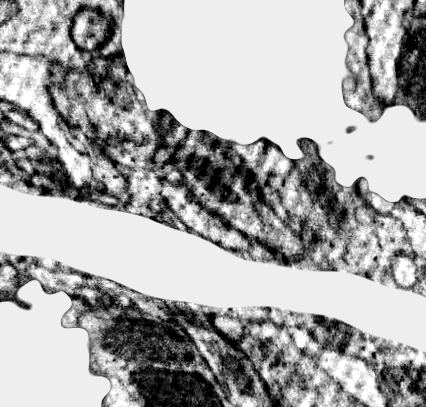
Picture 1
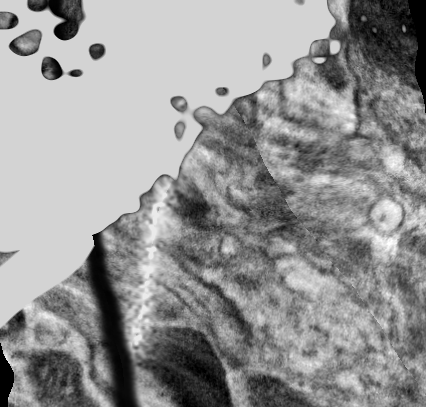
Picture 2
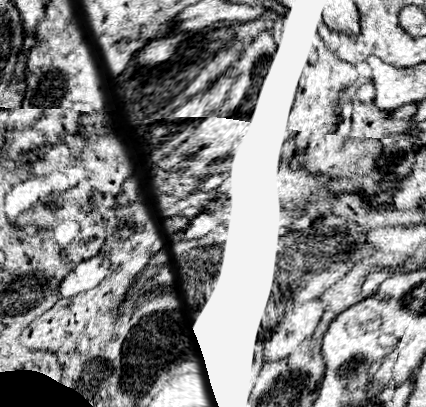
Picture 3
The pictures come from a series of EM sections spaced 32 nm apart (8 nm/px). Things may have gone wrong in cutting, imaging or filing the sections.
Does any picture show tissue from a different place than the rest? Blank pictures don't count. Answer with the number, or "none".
none

